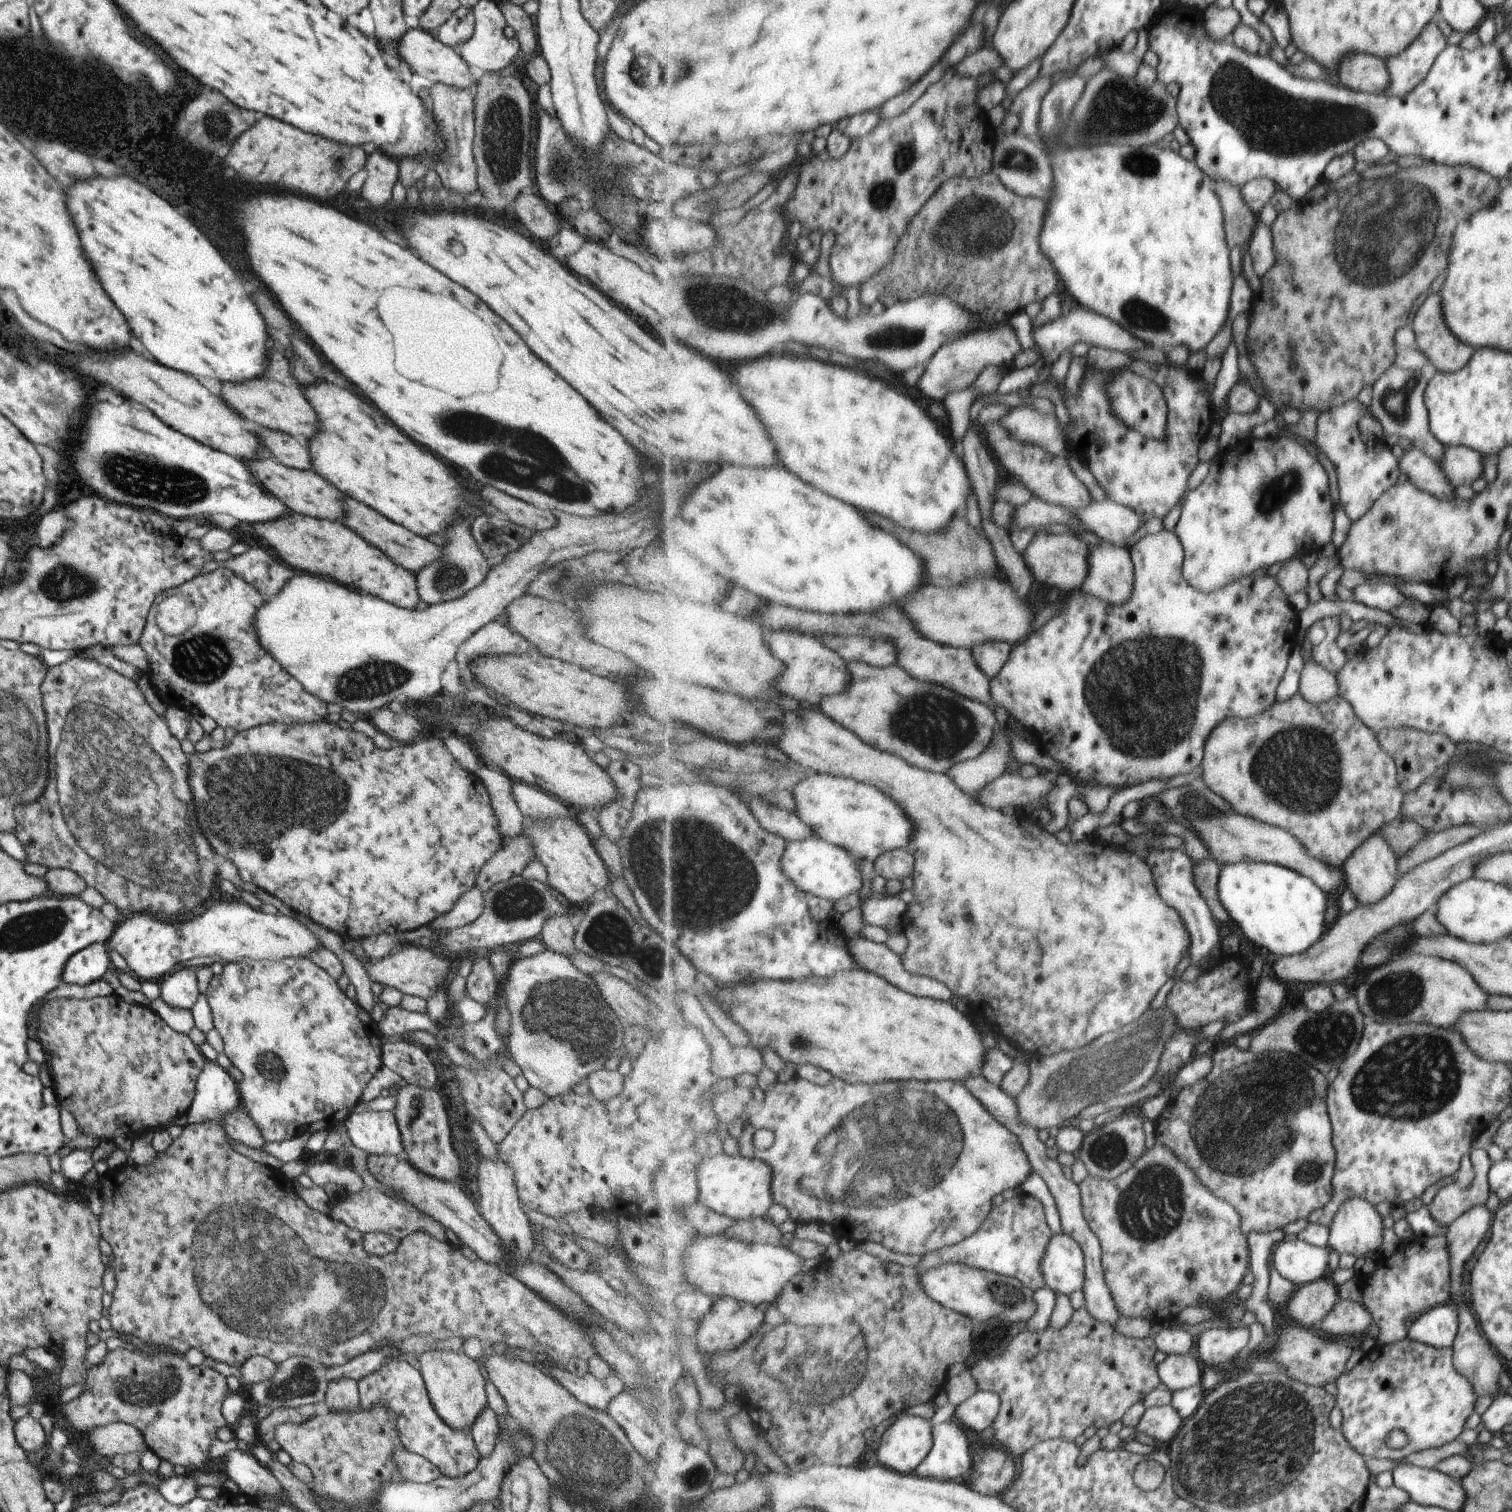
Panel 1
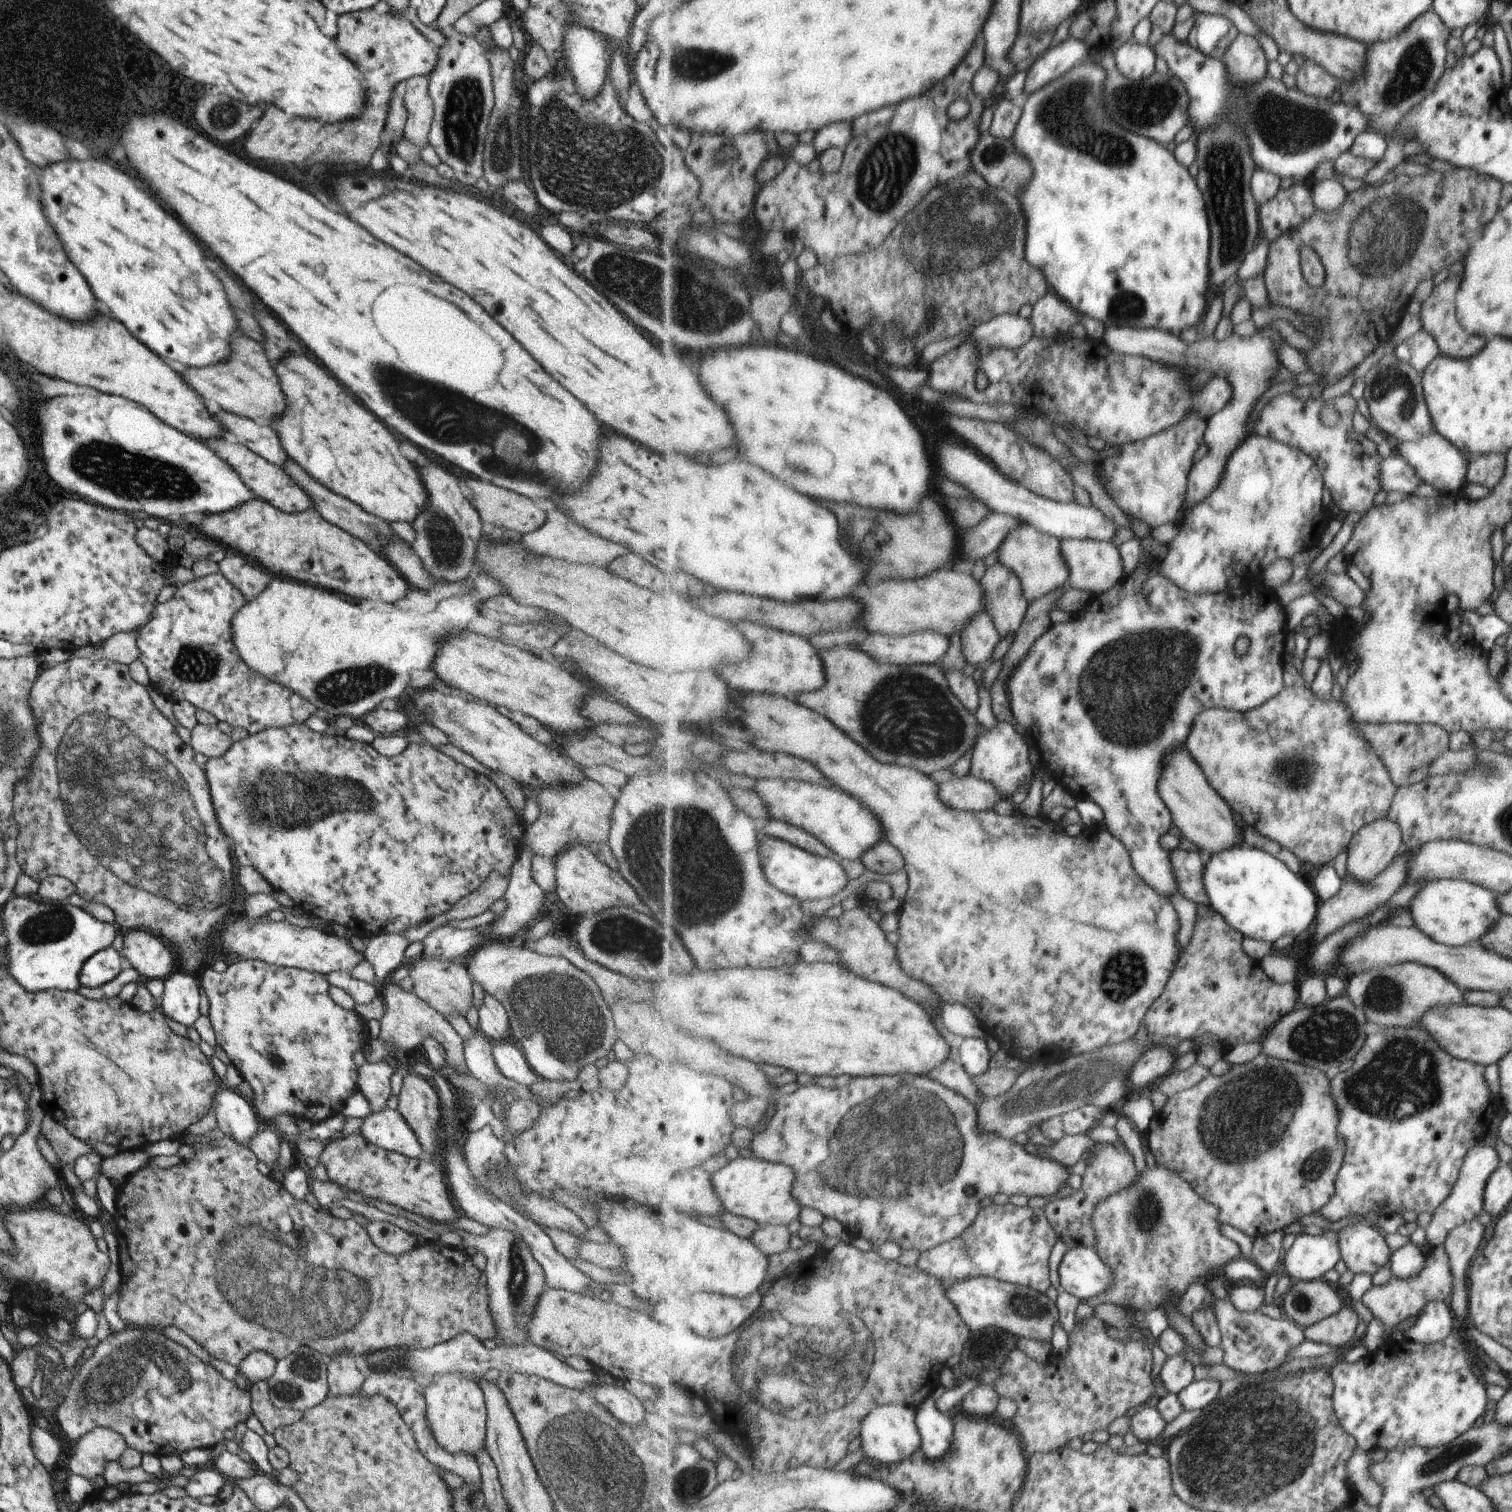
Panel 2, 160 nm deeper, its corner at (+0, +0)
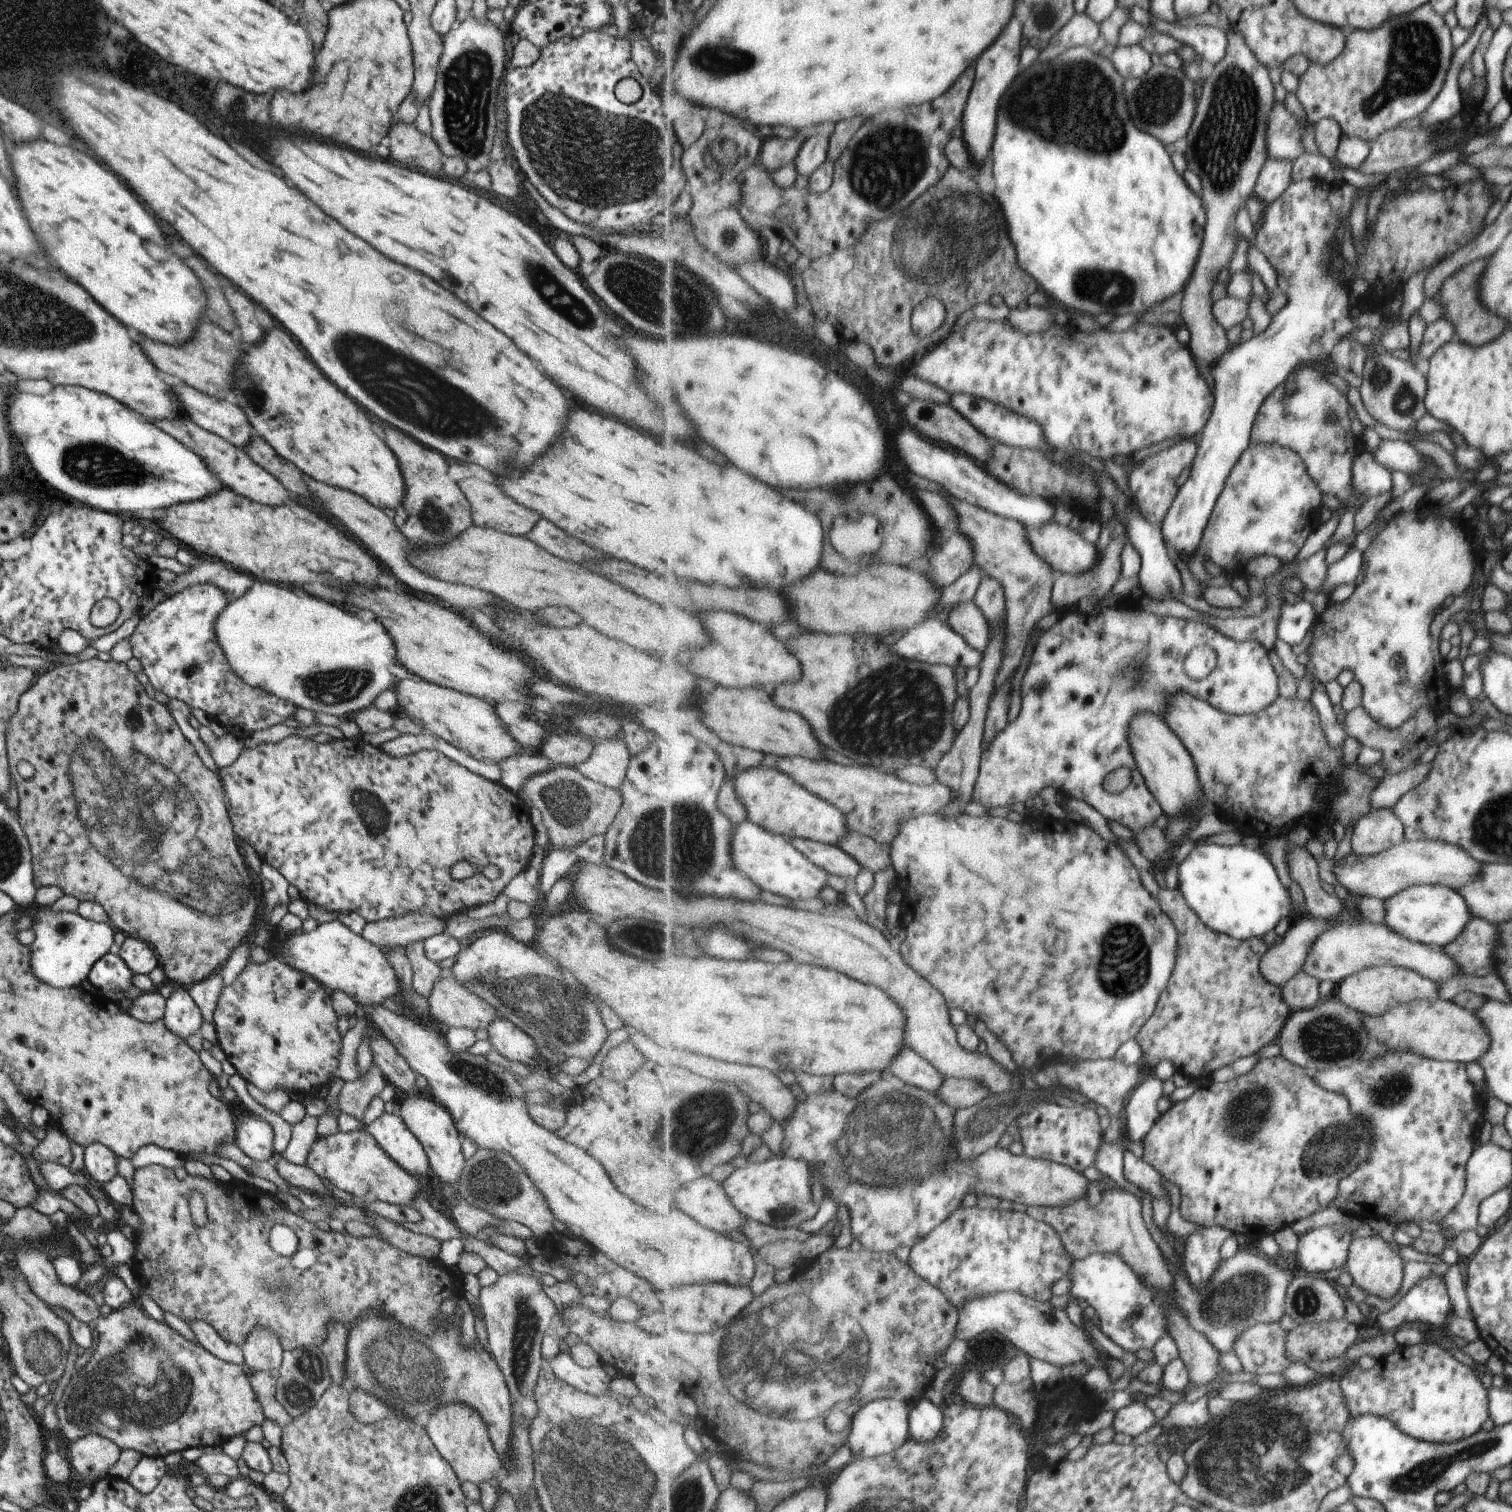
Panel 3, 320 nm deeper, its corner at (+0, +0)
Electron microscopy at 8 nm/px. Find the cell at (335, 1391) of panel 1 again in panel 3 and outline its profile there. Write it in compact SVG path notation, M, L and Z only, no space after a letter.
M340 1321L326 1324L326 1338L319 1348L324 1352L332 1380L342 1385L344 1382L344 1362L346 1362L346 1344L348 1329Z

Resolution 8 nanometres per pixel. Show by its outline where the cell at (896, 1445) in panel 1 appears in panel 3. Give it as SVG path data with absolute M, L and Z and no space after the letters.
M874 1400L853 1419L852 1433L847 1445L854 1457L875 1458L892 1455L913 1439L910 1423L912 1406L902 1400Z

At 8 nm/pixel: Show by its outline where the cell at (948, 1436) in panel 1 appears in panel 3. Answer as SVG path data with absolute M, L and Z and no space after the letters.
M928 1398L918 1401L912 1409L910 1429L915 1441L936 1440L946 1424L946 1412Z

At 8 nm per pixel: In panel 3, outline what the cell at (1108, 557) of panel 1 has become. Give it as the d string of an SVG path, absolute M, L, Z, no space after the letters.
M1050 522L1048 526L1029 528L1032 546L1057 572L1084 574L1098 566L1100 548L1084 539L1070 526Z

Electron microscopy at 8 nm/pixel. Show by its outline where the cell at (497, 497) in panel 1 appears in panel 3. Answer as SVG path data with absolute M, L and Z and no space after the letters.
M465 478L458 484L464 497L470 504L473 525L492 528L493 530L502 530L502 532L525 537L532 530L534 524L538 522L538 518L540 518L536 512L524 508L516 500L512 500L508 494L504 494L497 484L489 484L476 478Z

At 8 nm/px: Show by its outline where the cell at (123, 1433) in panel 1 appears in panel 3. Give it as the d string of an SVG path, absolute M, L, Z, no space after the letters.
M92 1433L71 1444L70 1464L83 1478L92 1476L95 1483L110 1476L110 1468L116 1464L120 1454L121 1449L116 1442L102 1434Z

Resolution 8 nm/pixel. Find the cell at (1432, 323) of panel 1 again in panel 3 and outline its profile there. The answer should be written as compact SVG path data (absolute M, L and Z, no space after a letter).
M1476 260L1476 262L1458 268L1458 270L1444 280L1438 296L1434 296L1434 300L1442 308L1442 316L1454 324L1454 330L1456 330L1454 336L1460 342L1464 342L1468 346L1476 346L1476 348L1499 339L1508 328L1508 324L1504 318L1490 316L1482 308L1482 304L1478 300L1478 282L1480 282L1480 276L1482 276L1486 264L1488 264L1488 260L1486 262L1484 260Z

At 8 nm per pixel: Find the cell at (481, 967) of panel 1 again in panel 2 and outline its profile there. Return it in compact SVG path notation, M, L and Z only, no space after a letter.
M484 992L483 1004L478 1010L479 1028L492 1042L505 1042L510 1036L509 1018L504 1006L488 992Z

